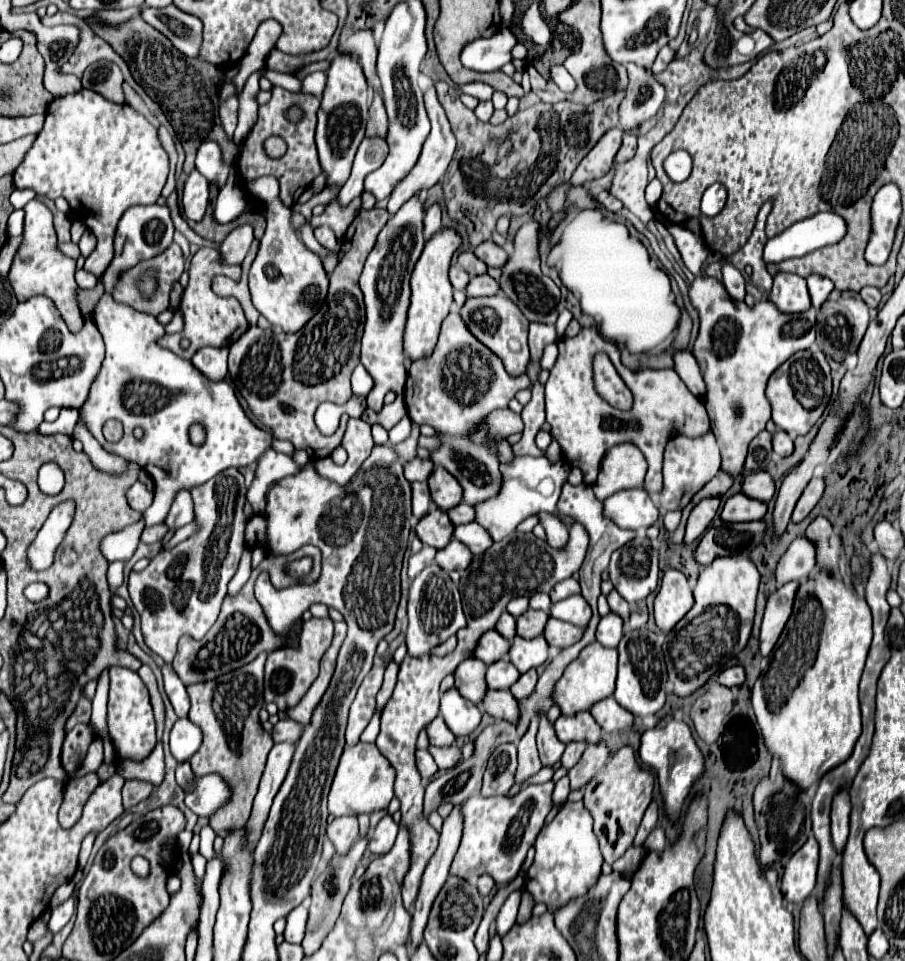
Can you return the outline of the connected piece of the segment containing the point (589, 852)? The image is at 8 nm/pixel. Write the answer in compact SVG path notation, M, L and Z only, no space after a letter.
M567 801L559 813L547 823L535 841L535 861L527 873L525 889L535 897L537 903L547 903L549 913L565 905L571 897L585 895L601 873L601 851L597 837L593 833L591 813L585 809L583 801Z

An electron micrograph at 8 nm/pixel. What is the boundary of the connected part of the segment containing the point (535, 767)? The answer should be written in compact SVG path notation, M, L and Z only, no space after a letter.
M541 710L531 721L527 733L521 737L517 749L519 749L519 767L517 767L517 783L525 781L527 777L535 775L543 765L539 761L539 753L537 753L537 745L535 745L535 733L538 731L539 717L544 712Z

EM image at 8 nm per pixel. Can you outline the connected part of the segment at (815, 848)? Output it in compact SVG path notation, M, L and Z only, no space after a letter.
M809 837L807 843L789 859L781 879L781 893L789 903L805 901L817 879L817 863L819 863L819 845L815 837Z

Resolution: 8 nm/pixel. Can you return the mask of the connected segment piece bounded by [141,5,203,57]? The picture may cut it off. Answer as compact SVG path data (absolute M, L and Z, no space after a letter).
M167 5L161 9L153 7L141 7L141 19L153 25L157 31L161 31L181 53L187 57L197 57L201 47L201 33L203 25L197 17L183 13L175 5Z

